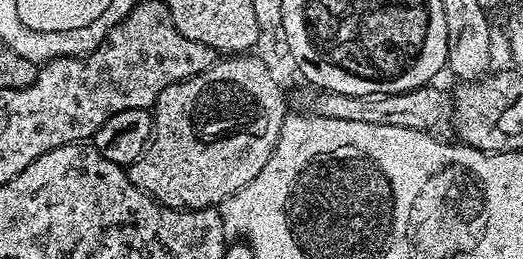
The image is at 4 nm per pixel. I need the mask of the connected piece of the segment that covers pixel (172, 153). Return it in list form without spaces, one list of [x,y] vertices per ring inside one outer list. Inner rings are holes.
[[[238,53],[233,57],[219,58],[206,71],[168,85],[159,93],[152,108],[154,134],[150,137],[150,144],[128,168],[136,189],[148,193],[157,203],[181,211],[218,207],[228,197],[244,189],[244,185],[248,185],[264,165],[268,165],[288,108],[269,65],[252,56],[250,53]]]

